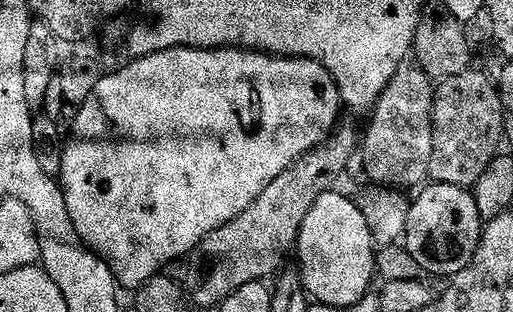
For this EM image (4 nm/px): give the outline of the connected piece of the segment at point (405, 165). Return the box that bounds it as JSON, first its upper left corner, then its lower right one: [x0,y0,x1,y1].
[361,65,436,189]

